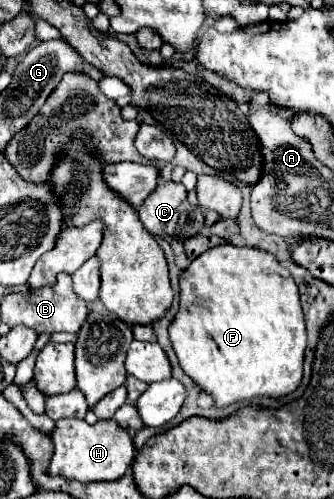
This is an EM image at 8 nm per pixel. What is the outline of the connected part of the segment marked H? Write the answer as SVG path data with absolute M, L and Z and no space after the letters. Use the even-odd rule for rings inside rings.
M62 419L56 421L56 429L50 437L54 441L50 475L62 475L66 479L76 479L82 483L120 479L136 457L132 435L126 429L120 429L114 419L96 421L94 425L88 425L84 419Z

